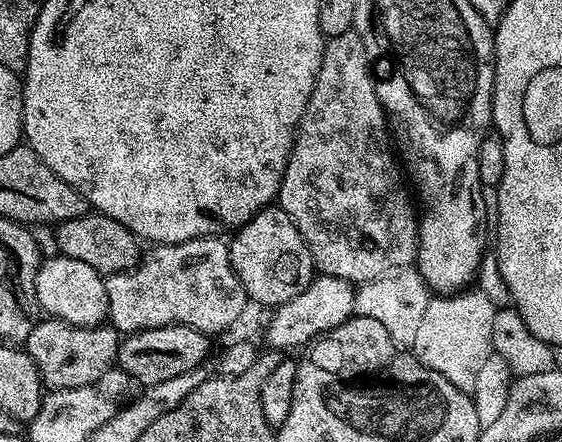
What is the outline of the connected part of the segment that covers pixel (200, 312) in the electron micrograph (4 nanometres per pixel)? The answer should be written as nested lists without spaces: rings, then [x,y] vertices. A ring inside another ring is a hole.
[[[222,236],[198,237],[185,243],[172,245],[152,244],[151,249],[140,256],[139,261],[124,273],[113,273],[106,278],[110,324],[120,334],[140,333],[142,329],[165,327],[166,325],[184,325],[208,335],[216,335],[227,329],[249,306],[247,292],[231,266],[231,251],[228,242]]]

